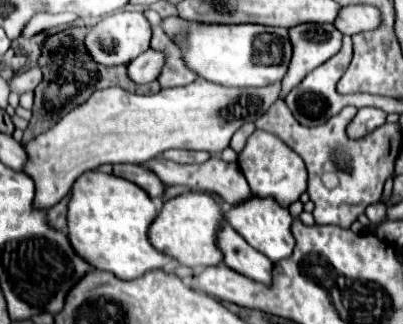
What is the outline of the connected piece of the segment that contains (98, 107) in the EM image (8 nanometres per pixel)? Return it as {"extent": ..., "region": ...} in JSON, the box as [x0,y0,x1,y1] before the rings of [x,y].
{"extent":[23,79,281,211],"region":[[[195,79],[185,87],[161,89],[155,95],[135,95],[119,87],[99,89],[83,105],[71,109],[57,125],[53,125],[53,129],[49,129],[47,133],[39,135],[37,139],[25,145],[29,163],[25,163],[23,173],[27,173],[35,181],[33,207],[47,211],[69,193],[69,189],[73,187],[75,179],[81,173],[97,169],[105,163],[145,163],[167,149],[199,149],[209,153],[221,153],[229,145],[233,133],[243,123],[261,117],[279,99],[279,93],[281,93],[281,83],[271,83],[269,87],[239,89],[239,87],[221,87],[205,79]]]}

